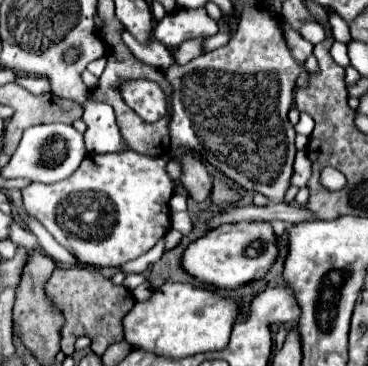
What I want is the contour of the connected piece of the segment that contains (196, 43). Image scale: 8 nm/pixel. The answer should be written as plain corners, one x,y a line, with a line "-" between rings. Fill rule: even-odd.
201,38
199,40
187,40
187,42
183,42
179,46
179,50
173,52
173,60
177,64
187,64
191,58
195,58
195,56
201,54
201,42
203,42

